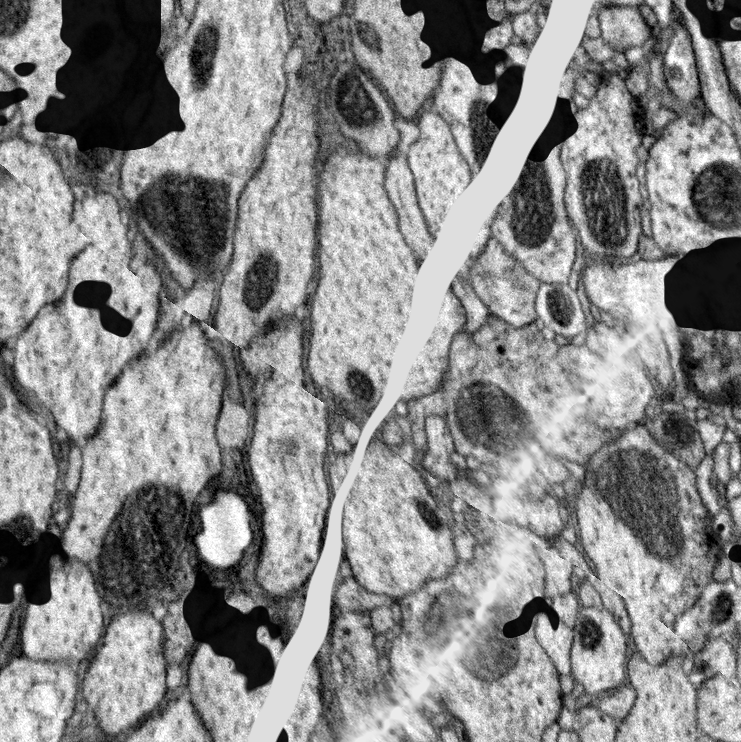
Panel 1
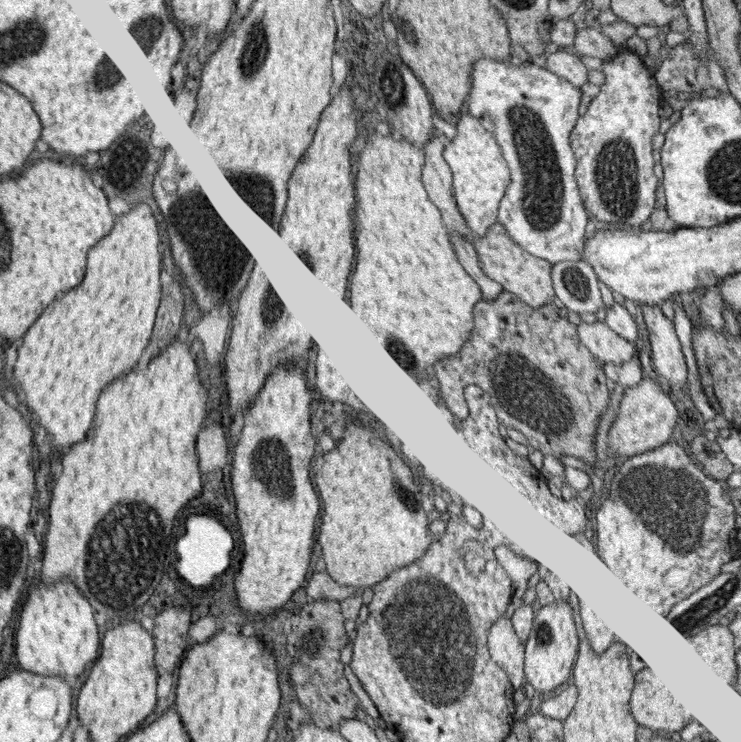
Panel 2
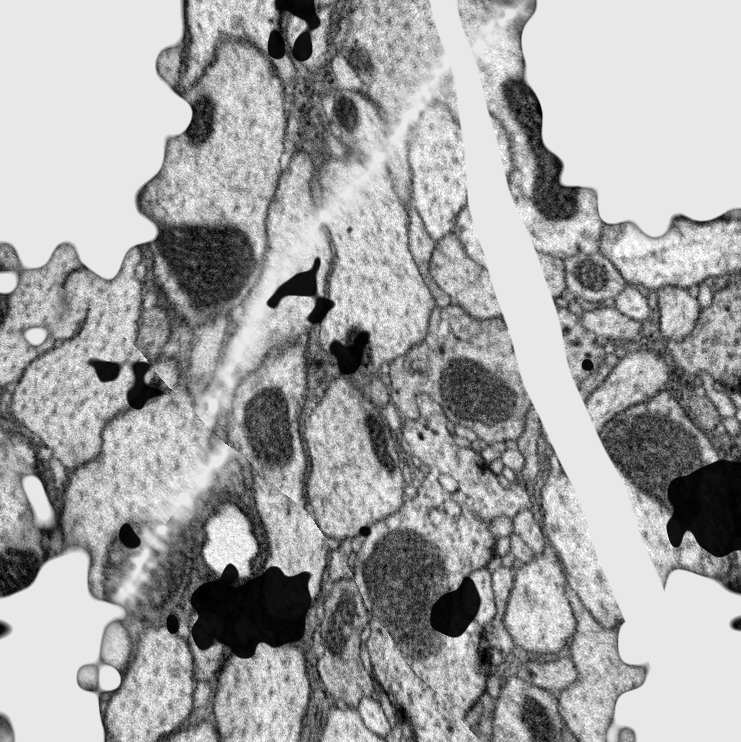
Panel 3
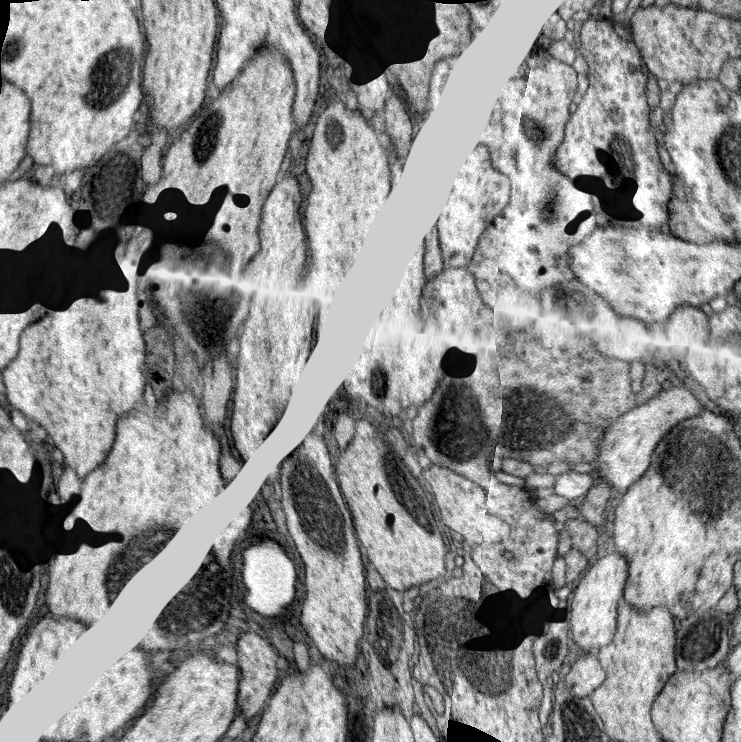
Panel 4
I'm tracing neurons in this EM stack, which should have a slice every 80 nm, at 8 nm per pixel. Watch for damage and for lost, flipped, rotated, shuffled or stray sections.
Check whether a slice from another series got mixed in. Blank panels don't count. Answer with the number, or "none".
none

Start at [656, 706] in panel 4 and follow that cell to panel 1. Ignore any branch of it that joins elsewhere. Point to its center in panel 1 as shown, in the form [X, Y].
[730, 708]

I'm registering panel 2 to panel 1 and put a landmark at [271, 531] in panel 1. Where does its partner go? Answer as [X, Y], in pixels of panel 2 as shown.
[253, 540]

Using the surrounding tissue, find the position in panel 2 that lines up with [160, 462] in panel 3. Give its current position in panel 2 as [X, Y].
[152, 457]

